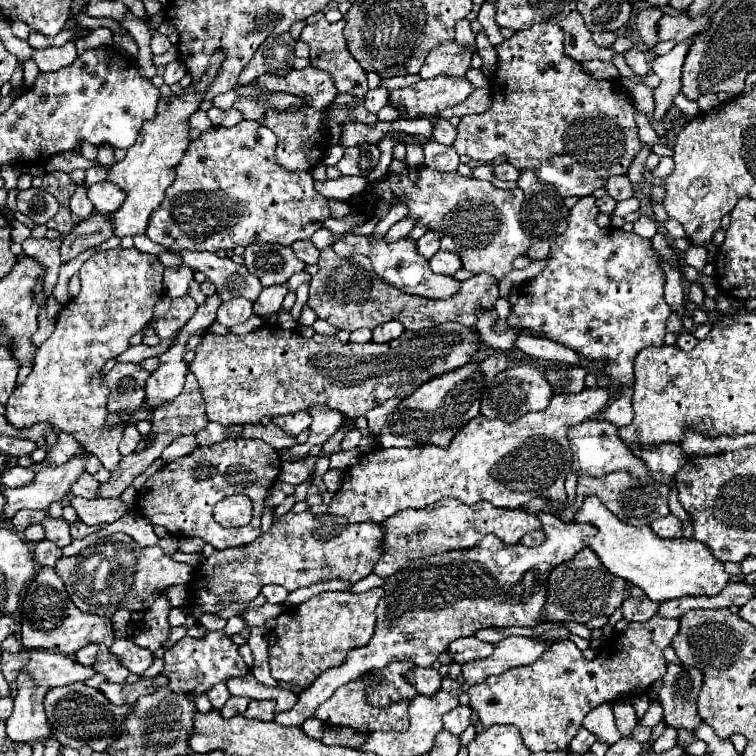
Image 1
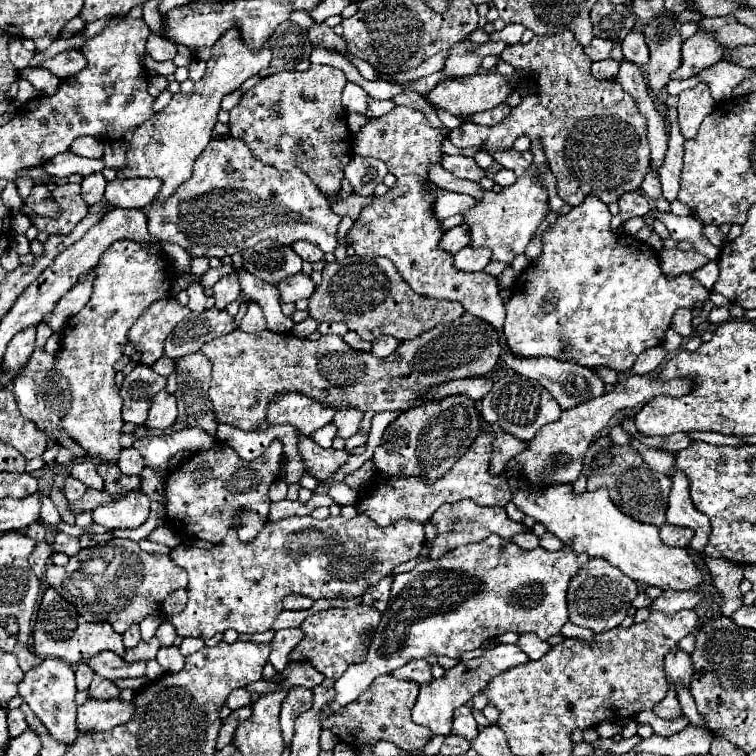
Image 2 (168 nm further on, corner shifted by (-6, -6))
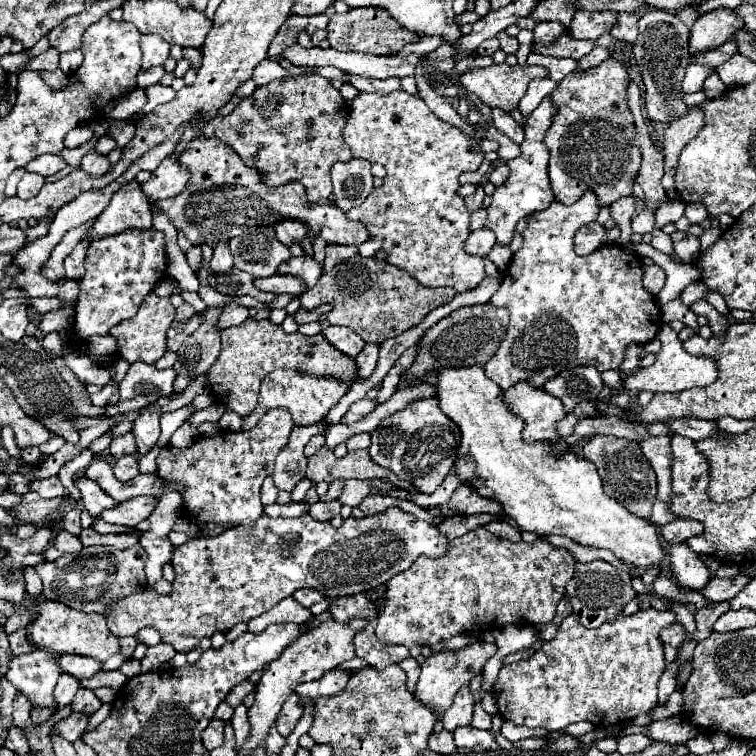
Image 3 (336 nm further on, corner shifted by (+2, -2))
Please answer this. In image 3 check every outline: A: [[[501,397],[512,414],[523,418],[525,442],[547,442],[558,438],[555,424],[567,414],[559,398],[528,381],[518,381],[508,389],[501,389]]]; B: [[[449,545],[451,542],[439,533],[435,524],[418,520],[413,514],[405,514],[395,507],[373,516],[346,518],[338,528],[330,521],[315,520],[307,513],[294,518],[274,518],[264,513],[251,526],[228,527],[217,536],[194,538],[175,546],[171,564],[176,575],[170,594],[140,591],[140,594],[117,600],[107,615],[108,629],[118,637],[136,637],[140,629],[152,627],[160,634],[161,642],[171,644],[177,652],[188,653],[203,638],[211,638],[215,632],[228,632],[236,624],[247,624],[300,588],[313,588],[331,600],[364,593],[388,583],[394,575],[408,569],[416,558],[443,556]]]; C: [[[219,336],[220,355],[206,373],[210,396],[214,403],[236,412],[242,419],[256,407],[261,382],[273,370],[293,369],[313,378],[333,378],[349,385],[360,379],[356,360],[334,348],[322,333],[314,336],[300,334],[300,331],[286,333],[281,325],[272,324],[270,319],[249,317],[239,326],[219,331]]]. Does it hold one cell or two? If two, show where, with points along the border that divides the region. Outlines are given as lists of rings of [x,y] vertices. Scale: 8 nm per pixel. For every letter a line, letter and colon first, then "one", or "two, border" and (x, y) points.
A: one
B: one
C: one

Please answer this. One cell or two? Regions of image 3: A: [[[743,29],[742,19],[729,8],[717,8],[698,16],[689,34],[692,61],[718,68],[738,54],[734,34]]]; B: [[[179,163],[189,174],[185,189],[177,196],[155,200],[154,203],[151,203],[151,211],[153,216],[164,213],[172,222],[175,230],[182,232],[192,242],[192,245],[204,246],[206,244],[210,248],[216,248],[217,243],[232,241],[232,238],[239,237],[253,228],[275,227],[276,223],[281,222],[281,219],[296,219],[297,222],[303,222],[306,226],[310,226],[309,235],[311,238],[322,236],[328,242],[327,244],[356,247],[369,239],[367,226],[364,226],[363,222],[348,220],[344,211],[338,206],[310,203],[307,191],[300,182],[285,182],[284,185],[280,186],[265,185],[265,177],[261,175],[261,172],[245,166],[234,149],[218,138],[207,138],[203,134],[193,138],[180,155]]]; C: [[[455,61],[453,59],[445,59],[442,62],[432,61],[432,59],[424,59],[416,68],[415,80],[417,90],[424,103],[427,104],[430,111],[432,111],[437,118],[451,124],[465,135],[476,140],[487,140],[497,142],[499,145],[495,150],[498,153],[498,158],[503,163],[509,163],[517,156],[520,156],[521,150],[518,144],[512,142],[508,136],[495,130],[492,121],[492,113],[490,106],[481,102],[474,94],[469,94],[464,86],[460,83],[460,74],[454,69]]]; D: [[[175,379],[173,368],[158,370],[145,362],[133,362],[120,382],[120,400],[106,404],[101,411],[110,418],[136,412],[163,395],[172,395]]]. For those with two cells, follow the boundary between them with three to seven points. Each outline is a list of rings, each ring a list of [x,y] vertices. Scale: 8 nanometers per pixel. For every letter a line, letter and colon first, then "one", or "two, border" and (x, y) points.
A: two, border (732, 39), (728, 39), (712, 49), (699, 53), (692, 60)
B: one
C: one
D: one

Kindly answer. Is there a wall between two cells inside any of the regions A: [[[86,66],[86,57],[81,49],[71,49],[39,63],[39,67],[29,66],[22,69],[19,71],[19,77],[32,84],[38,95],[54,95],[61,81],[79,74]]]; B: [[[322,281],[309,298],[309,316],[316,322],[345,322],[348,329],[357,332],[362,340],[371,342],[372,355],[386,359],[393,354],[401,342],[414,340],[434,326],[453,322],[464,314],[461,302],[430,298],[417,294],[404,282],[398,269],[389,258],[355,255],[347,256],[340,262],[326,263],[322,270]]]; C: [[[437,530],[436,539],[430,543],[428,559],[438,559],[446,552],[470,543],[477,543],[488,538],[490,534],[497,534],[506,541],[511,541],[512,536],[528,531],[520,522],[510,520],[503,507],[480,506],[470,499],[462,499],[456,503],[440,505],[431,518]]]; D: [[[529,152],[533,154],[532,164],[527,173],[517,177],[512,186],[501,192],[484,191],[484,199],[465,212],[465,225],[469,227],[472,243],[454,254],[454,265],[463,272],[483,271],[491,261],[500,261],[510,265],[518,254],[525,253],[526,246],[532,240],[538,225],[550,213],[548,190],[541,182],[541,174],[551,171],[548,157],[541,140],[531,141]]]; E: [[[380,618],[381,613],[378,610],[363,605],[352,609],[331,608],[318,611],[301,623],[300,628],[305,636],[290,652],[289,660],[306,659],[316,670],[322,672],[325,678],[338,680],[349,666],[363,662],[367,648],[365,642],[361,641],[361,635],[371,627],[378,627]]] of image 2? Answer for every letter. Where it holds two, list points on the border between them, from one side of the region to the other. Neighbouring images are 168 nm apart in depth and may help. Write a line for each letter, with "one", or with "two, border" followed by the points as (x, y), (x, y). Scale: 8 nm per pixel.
A: two, border (39, 67), (43, 66), (49, 69), (61, 80)
B: two, border (371, 342), (383, 334), (389, 334), (400, 342)
C: one
D: two, border (469, 246), (487, 247), (491, 251), (491, 260)
E: one

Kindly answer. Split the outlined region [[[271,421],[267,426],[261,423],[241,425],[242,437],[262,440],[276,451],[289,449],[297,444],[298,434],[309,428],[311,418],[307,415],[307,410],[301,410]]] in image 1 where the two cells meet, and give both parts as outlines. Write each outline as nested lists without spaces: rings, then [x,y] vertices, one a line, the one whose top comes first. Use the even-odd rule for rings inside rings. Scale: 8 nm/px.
[[[301,410],[301,412],[285,414],[285,416],[274,418],[271,421],[287,435],[297,437],[298,434],[309,428],[311,418],[310,415],[307,415],[307,410]]]
[[[261,423],[244,424],[241,425],[241,429],[243,438],[262,440],[270,444],[270,447],[274,447],[276,451],[289,449],[297,444],[296,437],[287,435],[274,423],[269,423],[267,426]]]

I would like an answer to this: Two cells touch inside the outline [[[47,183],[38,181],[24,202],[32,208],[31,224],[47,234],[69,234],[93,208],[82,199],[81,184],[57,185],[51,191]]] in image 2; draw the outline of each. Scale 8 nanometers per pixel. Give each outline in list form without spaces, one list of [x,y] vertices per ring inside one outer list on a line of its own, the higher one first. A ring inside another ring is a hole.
[[[38,181],[32,187],[31,194],[24,202],[24,208],[32,208],[30,212],[35,212],[43,216],[56,216],[58,214],[57,204],[54,203],[51,191],[46,186],[47,183]]]
[[[81,184],[57,185],[51,195],[54,203],[57,204],[56,216],[43,216],[35,212],[30,214],[31,224],[38,231],[42,230],[49,235],[69,234],[74,226],[93,209],[82,199]]]

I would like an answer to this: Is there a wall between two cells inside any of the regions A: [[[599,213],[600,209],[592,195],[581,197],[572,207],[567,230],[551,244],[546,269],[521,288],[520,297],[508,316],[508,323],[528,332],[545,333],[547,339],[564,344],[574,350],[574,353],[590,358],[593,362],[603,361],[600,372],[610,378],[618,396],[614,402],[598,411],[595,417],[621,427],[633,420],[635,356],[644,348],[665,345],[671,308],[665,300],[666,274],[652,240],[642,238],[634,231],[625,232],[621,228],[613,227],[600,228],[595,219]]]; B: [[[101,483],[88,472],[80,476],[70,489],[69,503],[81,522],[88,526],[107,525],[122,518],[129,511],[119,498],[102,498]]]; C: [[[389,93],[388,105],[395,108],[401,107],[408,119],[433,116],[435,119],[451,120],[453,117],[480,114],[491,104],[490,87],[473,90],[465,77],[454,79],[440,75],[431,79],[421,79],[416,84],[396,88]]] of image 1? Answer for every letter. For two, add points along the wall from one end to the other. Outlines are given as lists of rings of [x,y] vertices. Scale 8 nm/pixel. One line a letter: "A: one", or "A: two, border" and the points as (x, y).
A: one
B: two, border (70, 496), (78, 495), (86, 498), (99, 496)
C: two, border (473, 91), (460, 103), (442, 109), (434, 117)

